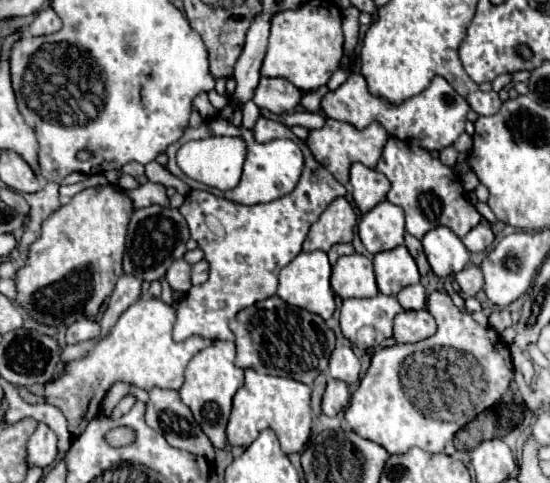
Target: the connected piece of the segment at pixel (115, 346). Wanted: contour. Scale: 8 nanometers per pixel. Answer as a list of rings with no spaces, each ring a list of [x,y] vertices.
[[[138,298],[118,320],[114,330],[110,332],[108,338],[100,340],[94,350],[82,358],[74,360],[68,364],[64,376],[56,382],[48,384],[38,384],[30,386],[32,394],[44,396],[46,402],[58,406],[62,414],[68,418],[68,430],[72,436],[82,434],[84,426],[88,424],[88,414],[90,402],[92,402],[92,412],[96,408],[96,416],[100,412],[100,404],[108,392],[108,388],[122,380],[136,384],[138,388],[150,390],[154,386],[158,388],[172,388],[178,390],[184,382],[184,370],[190,358],[200,352],[206,346],[212,346],[214,340],[202,338],[202,336],[192,336],[184,342],[174,342],[172,338],[172,328],[176,324],[176,308],[170,304],[164,304],[160,298]]]

